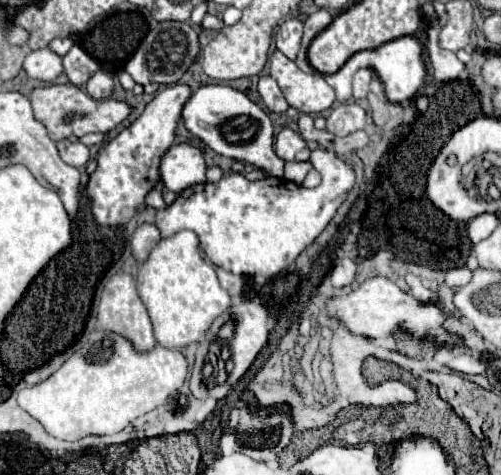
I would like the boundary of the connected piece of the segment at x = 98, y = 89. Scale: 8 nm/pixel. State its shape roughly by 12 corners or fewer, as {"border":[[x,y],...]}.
{"border":[[95,72],[87,92],[95,100],[109,98],[113,80],[105,72]]}

